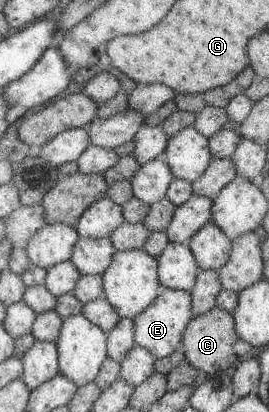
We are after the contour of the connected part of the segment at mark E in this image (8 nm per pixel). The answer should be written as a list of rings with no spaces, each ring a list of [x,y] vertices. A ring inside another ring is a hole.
[[[165,288],[154,301],[133,317],[133,341],[135,346],[150,352],[155,358],[163,358],[179,348],[182,331],[192,319],[190,292]]]

